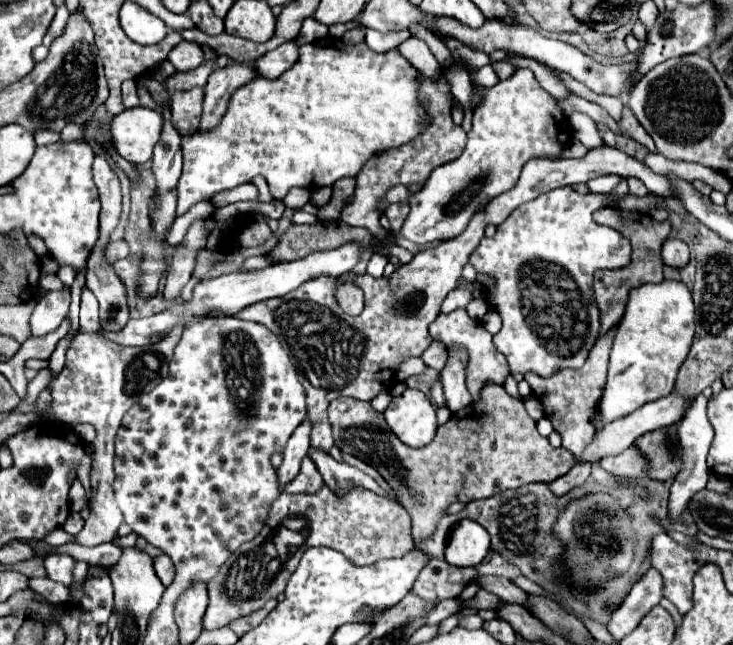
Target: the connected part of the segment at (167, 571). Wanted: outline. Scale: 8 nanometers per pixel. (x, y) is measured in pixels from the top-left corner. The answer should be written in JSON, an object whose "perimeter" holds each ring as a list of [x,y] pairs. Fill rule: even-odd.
{"perimeter":[[[159,555],[159,557],[153,559],[153,565],[155,565],[155,573],[159,575],[161,583],[163,583],[165,587],[171,585],[173,579],[175,579],[175,567],[173,567],[171,557],[167,557],[167,555]]]}

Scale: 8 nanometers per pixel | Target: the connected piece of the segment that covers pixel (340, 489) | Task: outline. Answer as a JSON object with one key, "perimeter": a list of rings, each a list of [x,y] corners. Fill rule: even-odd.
{"perimeter":[[[309,449],[309,457],[315,461],[319,473],[325,479],[325,485],[335,491],[337,495],[343,495],[355,487],[367,487],[367,489],[387,497],[393,501],[397,501],[395,497],[390,497],[369,475],[365,475],[363,471],[347,465],[347,463],[337,463],[333,457],[329,457],[327,453],[319,451],[319,449]]]}

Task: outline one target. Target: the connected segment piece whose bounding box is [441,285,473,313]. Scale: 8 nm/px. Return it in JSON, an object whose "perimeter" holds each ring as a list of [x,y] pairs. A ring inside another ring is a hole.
{"perimeter":[[[465,285],[465,288],[453,289],[453,291],[445,297],[443,307],[441,307],[441,313],[451,313],[451,311],[455,311],[455,309],[459,309],[459,307],[467,307],[467,303],[469,303],[471,299],[473,299],[473,297],[471,297],[471,291],[467,289],[467,285]]]}

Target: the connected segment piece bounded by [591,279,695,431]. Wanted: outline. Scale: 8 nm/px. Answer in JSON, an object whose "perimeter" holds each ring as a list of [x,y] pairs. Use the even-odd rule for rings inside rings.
{"perimeter":[[[663,279],[661,283],[647,283],[647,285],[633,289],[629,293],[627,309],[625,309],[625,315],[617,327],[617,335],[613,341],[613,349],[611,349],[611,357],[609,357],[607,385],[603,389],[603,397],[599,399],[597,413],[591,419],[591,423],[595,425],[595,431],[603,429],[605,423],[611,423],[619,417],[633,413],[641,405],[671,393],[675,387],[677,371],[691,349],[693,337],[695,337],[695,307],[693,307],[691,291],[683,281]]]}

